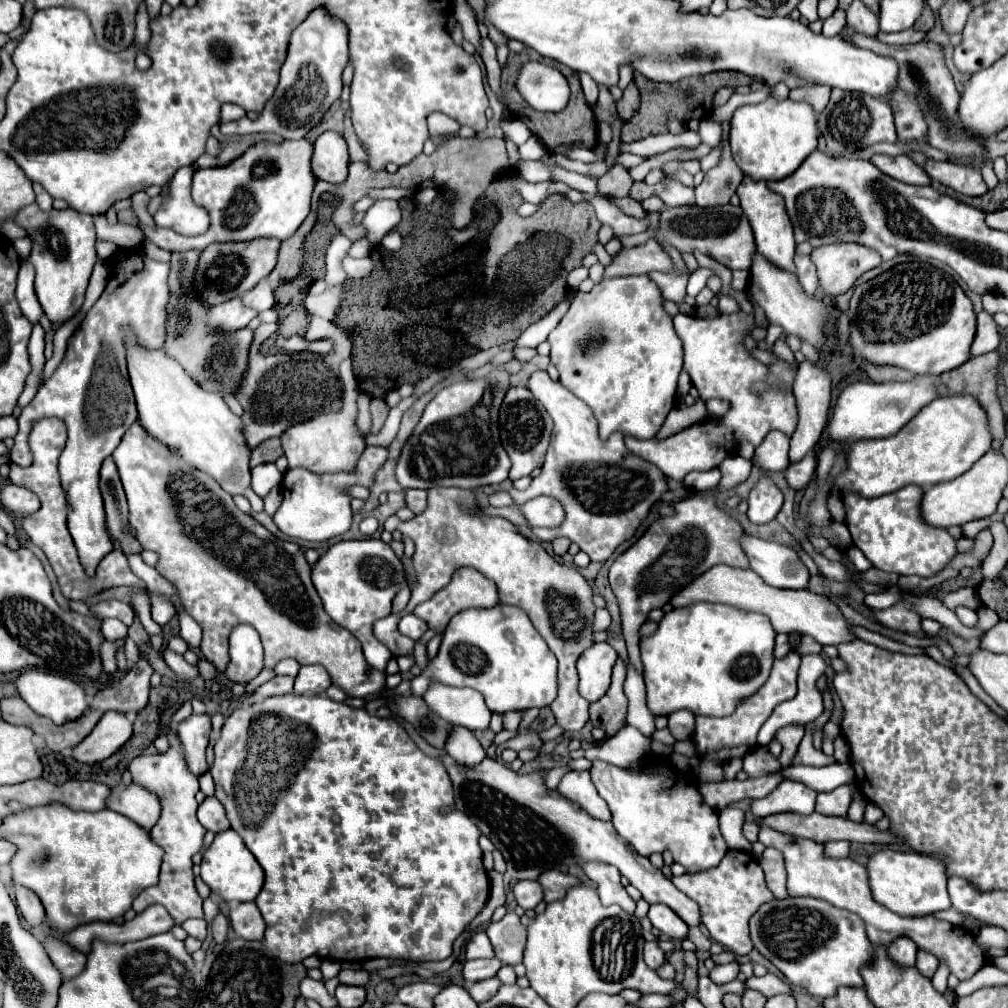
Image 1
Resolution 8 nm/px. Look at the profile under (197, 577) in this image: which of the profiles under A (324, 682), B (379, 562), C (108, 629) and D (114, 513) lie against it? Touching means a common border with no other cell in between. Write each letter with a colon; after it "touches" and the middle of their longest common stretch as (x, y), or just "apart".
A: touches (324, 667)
B: touches (340, 625)
C: apart
D: touches (123, 490)

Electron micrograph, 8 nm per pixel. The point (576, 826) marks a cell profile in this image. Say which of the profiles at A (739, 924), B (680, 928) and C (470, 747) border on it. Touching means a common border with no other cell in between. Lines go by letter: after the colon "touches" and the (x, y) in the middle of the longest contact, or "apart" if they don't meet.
A: touches (690, 899)
B: touches (673, 910)
C: touches (463, 763)

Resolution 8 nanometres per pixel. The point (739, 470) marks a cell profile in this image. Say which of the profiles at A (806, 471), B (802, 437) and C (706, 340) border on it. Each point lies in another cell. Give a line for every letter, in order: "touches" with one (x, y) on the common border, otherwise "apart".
A: apart
B: apart
C: touches (725, 458)

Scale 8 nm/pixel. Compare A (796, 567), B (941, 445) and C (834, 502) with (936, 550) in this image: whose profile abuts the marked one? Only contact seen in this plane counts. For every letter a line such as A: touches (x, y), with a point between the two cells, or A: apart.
A: apart
B: touches (884, 494)
C: touches (843, 508)

